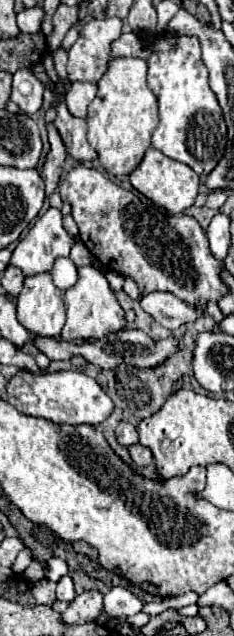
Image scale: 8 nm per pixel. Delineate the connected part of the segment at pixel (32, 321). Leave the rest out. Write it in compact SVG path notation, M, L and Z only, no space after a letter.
M36 274L24 280L24 288L18 294L18 322L30 332L38 336L58 338L64 328L64 304L62 290L54 286L50 274Z

